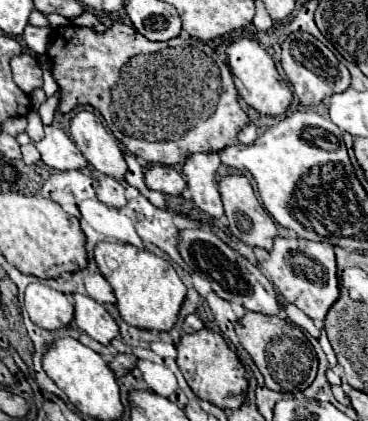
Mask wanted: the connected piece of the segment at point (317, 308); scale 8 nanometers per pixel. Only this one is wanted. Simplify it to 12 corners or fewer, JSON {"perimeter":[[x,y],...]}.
{"perimeter":[[275,237],[253,247],[287,301],[323,319],[337,301],[331,243]]}

